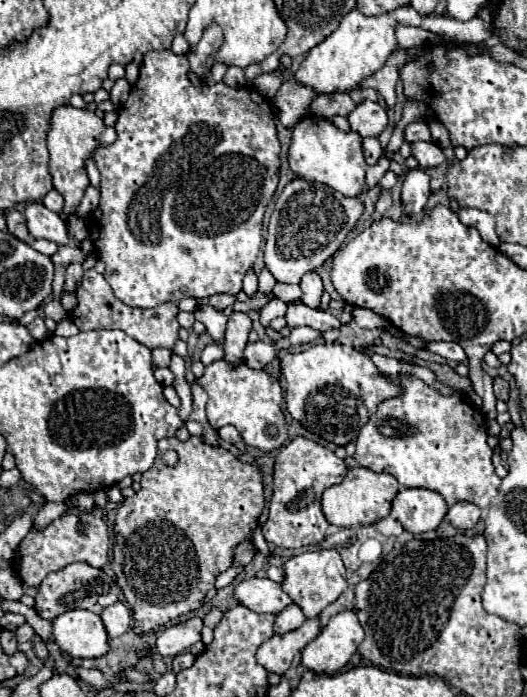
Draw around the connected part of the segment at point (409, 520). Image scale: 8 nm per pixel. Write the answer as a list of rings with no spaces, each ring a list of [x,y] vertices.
[[[403,487],[393,499],[391,517],[397,519],[409,533],[425,533],[437,529],[447,515],[447,503],[431,489]]]

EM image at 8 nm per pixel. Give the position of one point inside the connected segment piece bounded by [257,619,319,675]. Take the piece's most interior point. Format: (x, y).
(275, 655)

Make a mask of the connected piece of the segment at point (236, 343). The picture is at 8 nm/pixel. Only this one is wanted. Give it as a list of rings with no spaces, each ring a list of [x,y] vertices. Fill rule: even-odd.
[[[233,313],[227,323],[225,331],[225,361],[229,363],[241,363],[243,361],[243,349],[247,345],[247,337],[251,331],[251,319],[245,313]]]

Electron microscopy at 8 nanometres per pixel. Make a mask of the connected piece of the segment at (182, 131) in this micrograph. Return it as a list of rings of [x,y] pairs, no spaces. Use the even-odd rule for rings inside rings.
[[[171,49],[161,51],[147,51],[143,57],[139,81],[129,93],[129,99],[119,109],[119,119],[115,123],[117,141],[113,145],[101,147],[93,153],[97,169],[101,173],[101,219],[95,225],[97,229],[91,231],[91,239],[99,259],[105,263],[105,279],[111,285],[117,299],[121,299],[129,307],[157,307],[165,301],[177,303],[183,297],[205,299],[217,293],[237,295],[241,291],[241,281],[247,269],[253,267],[259,247],[261,247],[261,233],[263,233],[263,215],[267,203],[271,201],[277,181],[279,181],[279,139],[273,121],[273,111],[269,101],[253,87],[227,87],[223,81],[213,85],[193,85],[189,79],[189,61],[185,55],[177,55]]]

